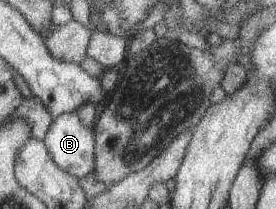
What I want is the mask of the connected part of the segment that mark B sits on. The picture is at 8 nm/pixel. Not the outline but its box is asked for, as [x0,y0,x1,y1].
[42,112,94,180]

